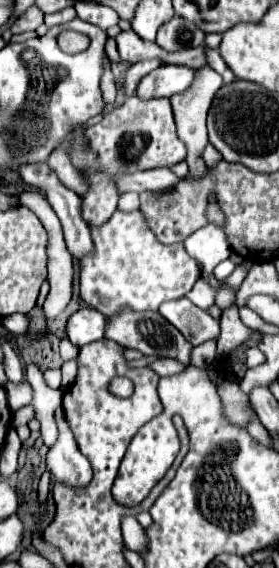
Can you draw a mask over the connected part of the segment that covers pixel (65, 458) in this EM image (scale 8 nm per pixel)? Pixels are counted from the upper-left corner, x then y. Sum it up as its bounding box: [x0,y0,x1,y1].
[47,408,93,488]

